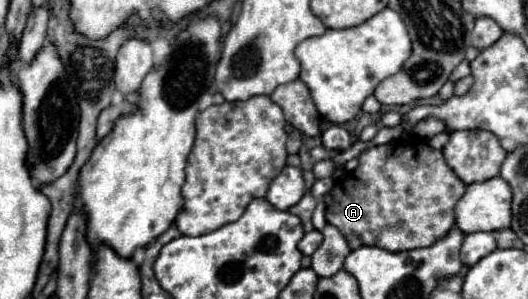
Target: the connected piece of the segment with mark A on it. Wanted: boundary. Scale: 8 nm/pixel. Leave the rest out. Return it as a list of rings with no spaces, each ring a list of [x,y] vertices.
[[[394,141],[366,149],[358,161],[360,165],[354,171],[356,181],[342,181],[340,187],[332,189],[332,203],[326,209],[326,221],[342,231],[350,249],[358,249],[362,245],[374,245],[388,251],[428,247],[454,227],[454,205],[464,195],[466,185],[446,165],[442,151],[434,151],[422,141]]]

